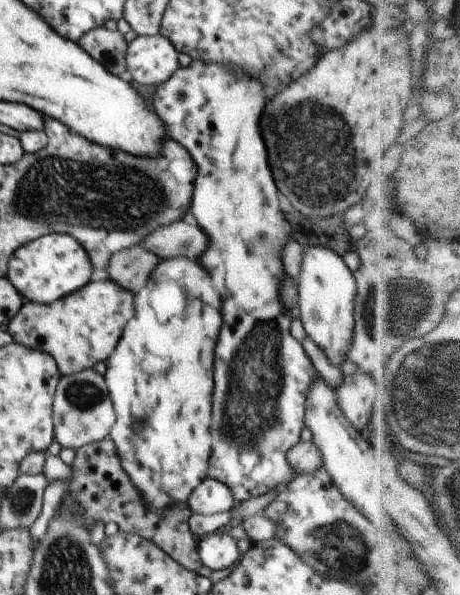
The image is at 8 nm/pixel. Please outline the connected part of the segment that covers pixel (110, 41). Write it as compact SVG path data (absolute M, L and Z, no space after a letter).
M106 27L95 28L84 34L78 43L111 74L125 82L132 81L126 63L128 44L120 31L108 30Z

